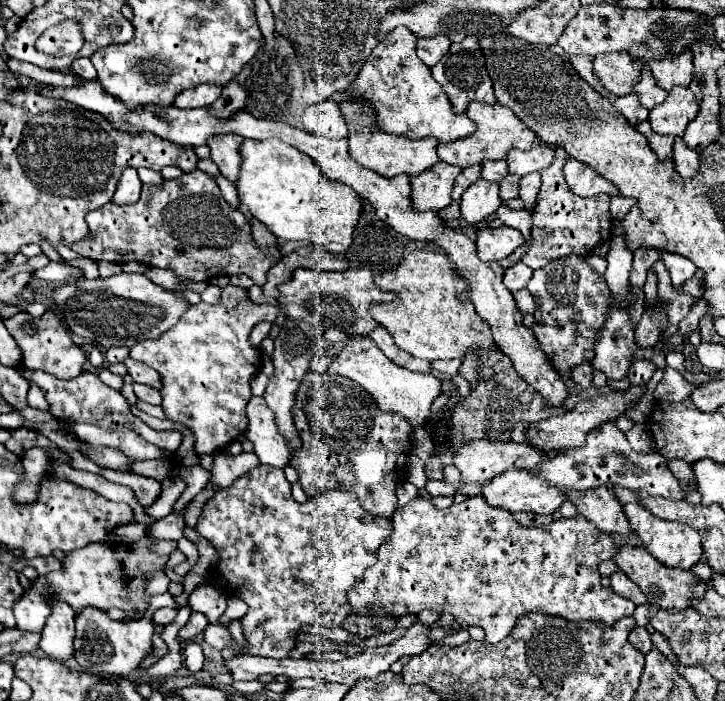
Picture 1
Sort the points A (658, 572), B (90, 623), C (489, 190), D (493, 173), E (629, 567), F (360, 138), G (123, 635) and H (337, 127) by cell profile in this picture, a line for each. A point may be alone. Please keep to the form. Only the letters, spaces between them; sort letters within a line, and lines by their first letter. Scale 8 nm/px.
A E
B G
C
D
F
H

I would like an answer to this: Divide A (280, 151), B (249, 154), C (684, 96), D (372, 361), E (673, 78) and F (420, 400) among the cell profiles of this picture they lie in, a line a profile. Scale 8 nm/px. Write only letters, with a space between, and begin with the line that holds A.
A B
C
D F
E

